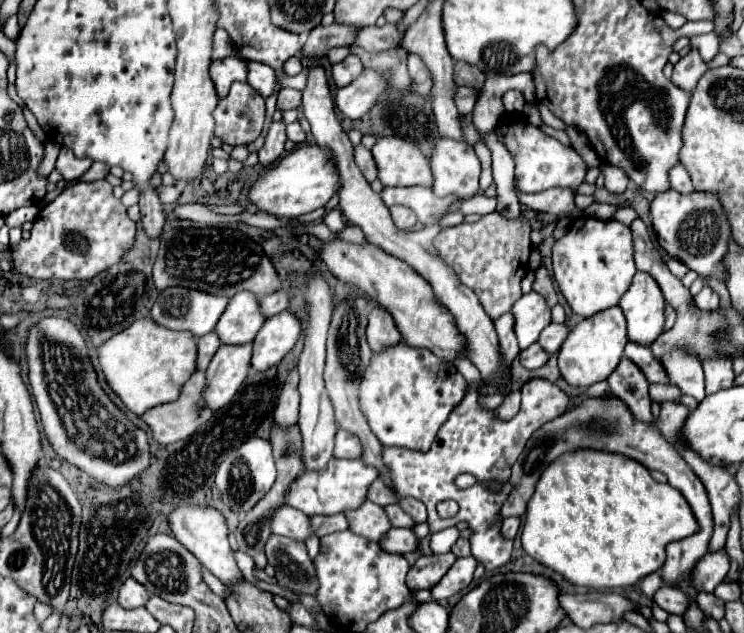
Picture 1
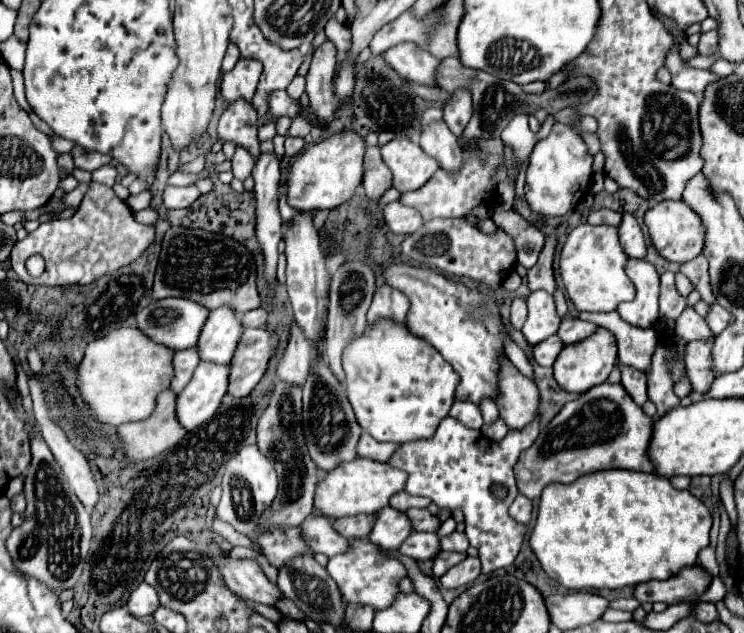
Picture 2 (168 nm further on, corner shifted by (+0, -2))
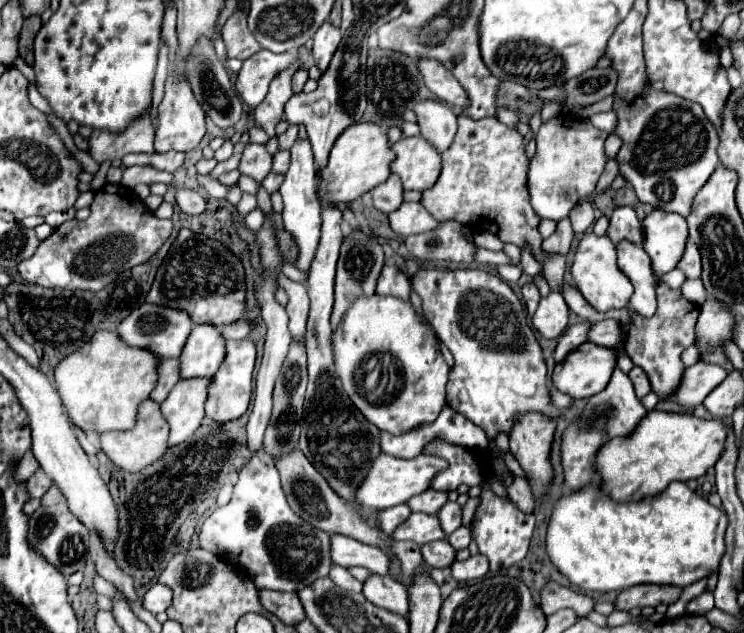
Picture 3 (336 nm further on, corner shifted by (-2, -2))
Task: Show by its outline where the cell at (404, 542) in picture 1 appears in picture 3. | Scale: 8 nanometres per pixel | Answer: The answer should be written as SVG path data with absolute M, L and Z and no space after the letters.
M439 540L439 542L431 542L431 544L423 544L421 554L423 554L425 566L429 566L429 568L449 568L455 562L457 550L447 540Z

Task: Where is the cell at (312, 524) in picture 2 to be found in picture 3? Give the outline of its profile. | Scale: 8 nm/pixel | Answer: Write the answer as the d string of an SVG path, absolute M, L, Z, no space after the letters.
M339 534L331 536L331 558L339 566L363 566L381 576L389 574L391 564L391 558L381 548Z

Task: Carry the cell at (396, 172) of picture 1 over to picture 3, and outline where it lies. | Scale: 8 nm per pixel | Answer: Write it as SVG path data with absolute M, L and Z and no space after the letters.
M401 138L393 144L393 152L397 158L391 164L391 172L401 178L405 190L427 190L437 182L441 154L425 138Z

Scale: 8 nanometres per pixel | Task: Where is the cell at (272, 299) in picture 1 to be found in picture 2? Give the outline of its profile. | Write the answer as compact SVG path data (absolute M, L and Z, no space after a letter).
M265 308L249 310L249 312L243 314L241 322L243 322L245 328L261 328L261 326L267 324L267 310L265 310Z

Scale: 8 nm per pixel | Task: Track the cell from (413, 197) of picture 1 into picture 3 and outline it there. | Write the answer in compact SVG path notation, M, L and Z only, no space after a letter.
M465 114L459 116L459 130L453 144L443 152L443 170L437 184L423 192L421 204L441 222L455 220L461 224L475 224L487 220L487 232L495 234L501 242L529 248L541 264L553 292L561 290L565 274L565 256L549 254L541 248L541 234L537 230L539 216L535 214L527 188L529 158L525 154L523 136L507 128L495 116L473 120Z

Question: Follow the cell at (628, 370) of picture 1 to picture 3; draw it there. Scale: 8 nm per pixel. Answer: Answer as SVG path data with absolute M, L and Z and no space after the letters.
M633 366L633 370L629 372L629 378L631 378L631 380L633 380L633 384L635 384L637 398L643 398L645 394L649 394L649 392L651 392L649 378L647 378L647 374L645 374L639 366Z

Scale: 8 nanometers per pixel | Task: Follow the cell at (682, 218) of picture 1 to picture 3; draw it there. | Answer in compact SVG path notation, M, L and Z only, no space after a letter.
M653 210L643 220L643 248L651 258L651 268L655 276L671 272L681 256L683 244L687 242L687 222L683 216L667 214L663 210Z

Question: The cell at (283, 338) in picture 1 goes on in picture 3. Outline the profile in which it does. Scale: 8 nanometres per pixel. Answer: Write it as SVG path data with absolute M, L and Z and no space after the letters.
M245 338L245 340L231 340L227 342L225 348L227 348L227 356L207 386L205 416L213 420L215 424L227 424L231 420L241 418L247 412L247 406L251 400L251 374L255 368L255 344L249 338Z

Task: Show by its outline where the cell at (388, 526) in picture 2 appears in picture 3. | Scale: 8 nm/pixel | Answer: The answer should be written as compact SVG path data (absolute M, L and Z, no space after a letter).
M411 514L411 520L403 522L395 534L395 540L413 540L417 544L427 544L427 542L435 542L435 540L445 540L445 532L441 530L439 518L437 514Z

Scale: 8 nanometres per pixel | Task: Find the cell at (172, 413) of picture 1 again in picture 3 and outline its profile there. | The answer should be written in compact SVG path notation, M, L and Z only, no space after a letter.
M143 400L139 404L135 428L125 432L105 432L99 436L99 440L101 440L101 450L109 456L109 460L117 468L127 472L141 472L145 466L153 464L155 460L159 460L159 456L167 452L167 436L169 436L169 428L167 422L163 422L159 404L155 404L153 400Z

